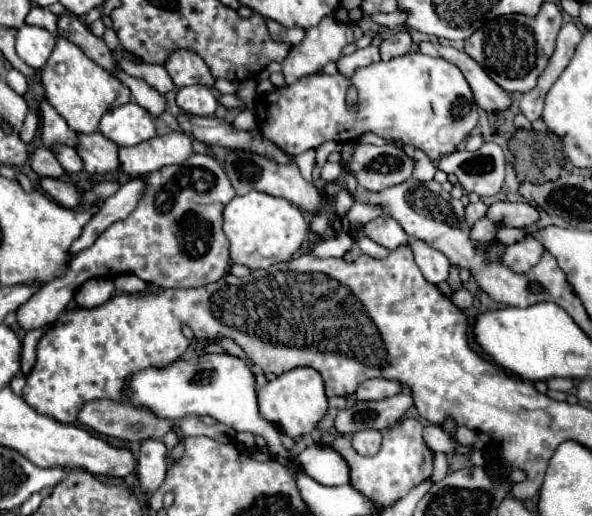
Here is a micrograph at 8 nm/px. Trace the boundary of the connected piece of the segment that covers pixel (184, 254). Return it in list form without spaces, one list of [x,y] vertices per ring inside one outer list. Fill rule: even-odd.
[[[192,154],[188,160],[184,160],[184,164],[160,168],[152,172],[146,180],[148,180],[148,190],[140,200],[140,204],[136,206],[134,214],[130,214],[126,220],[114,222],[106,232],[98,236],[98,240],[90,248],[78,252],[72,258],[70,268],[64,276],[44,284],[28,302],[24,302],[16,310],[18,324],[24,330],[52,324],[66,308],[66,304],[72,300],[74,290],[90,278],[114,278],[114,274],[130,272],[162,288],[198,288],[216,282],[220,276],[228,272],[230,258],[228,258],[228,238],[222,232],[222,210],[236,196],[236,190],[232,188],[218,160],[208,154]]]

